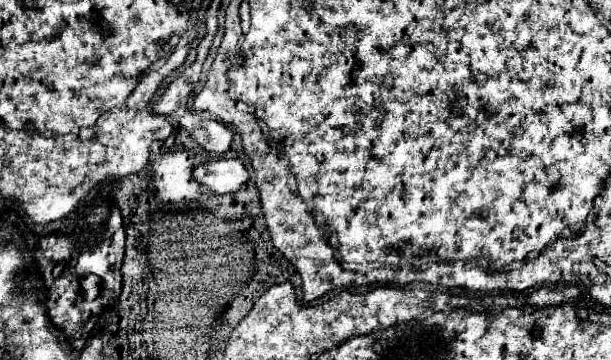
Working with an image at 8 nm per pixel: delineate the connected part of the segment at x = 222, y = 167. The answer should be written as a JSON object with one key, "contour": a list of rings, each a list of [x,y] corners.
{"contour":[[[216,159],[194,167],[194,179],[214,193],[232,193],[238,191],[248,181],[248,171],[240,159]]]}

